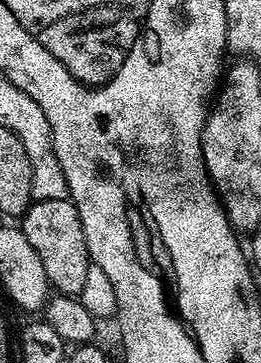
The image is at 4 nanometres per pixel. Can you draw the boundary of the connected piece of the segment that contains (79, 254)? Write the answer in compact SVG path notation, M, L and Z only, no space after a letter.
M69 198L35 200L21 217L21 234L27 244L33 246L37 258L41 258L46 283L56 293L78 297L93 273L93 265L85 242L85 230L81 226L81 214L77 214L75 203Z

